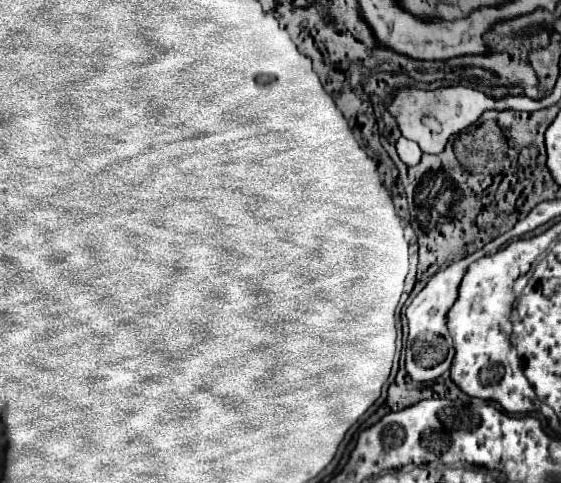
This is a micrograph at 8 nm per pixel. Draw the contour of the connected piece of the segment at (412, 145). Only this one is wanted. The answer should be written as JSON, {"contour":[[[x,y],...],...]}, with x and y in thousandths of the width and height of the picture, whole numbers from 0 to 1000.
{"contour":[[[713,282],[713,286],[706,290],[706,315],[709,315],[713,331],[717,331],[720,340],[727,340],[727,344],[742,344],[745,331],[749,331],[749,323],[752,323],[749,302],[745,302],[742,294],[731,294],[731,290],[720,286],[720,282]]]}

